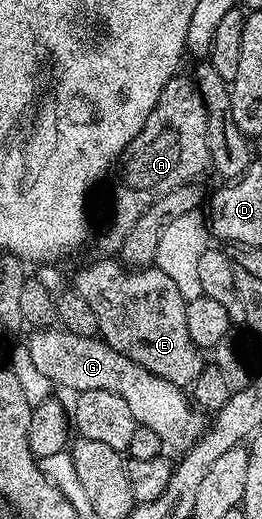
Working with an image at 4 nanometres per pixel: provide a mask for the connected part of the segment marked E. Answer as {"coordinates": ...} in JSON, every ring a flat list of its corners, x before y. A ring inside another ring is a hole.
{"coordinates":[[120,260,97,261,86,269,77,273,77,278,72,278,72,288,79,295,87,299,88,306,95,311,95,319,98,320,97,332,101,340,107,342,119,355,127,355,139,367,147,367,155,375,167,379,171,383,182,387,192,386,195,379,204,371,207,361,203,359,202,350,195,343,191,343,191,335,187,331,187,311,185,310,186,299,179,295,179,287,168,275,156,267,133,267,126,268]]}

